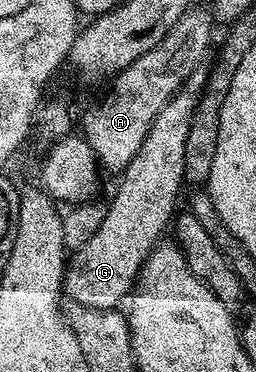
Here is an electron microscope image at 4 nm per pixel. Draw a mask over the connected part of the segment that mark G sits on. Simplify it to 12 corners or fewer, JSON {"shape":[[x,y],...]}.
{"shape":[[207,81],[158,110],[63,295],[116,310],[173,219]]}

